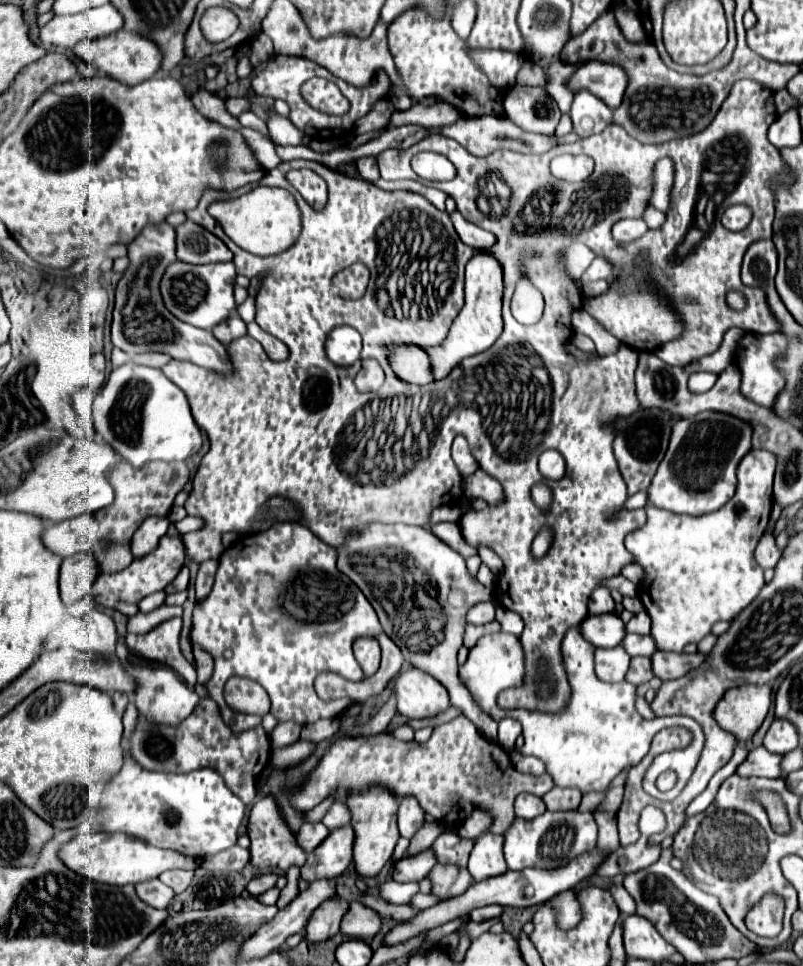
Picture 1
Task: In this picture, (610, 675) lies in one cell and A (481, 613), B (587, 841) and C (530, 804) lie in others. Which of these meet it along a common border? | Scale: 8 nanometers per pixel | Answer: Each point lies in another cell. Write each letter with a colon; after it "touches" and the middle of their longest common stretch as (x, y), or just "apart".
A: apart
B: apart
C: apart

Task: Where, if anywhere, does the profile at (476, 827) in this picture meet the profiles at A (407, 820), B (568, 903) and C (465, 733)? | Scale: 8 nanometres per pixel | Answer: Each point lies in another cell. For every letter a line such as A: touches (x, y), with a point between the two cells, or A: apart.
A: apart
B: apart
C: touches (483, 810)

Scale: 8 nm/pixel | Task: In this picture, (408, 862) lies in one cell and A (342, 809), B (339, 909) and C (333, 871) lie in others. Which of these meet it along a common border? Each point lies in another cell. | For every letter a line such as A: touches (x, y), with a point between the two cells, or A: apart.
A: apart
B: apart
C: apart

